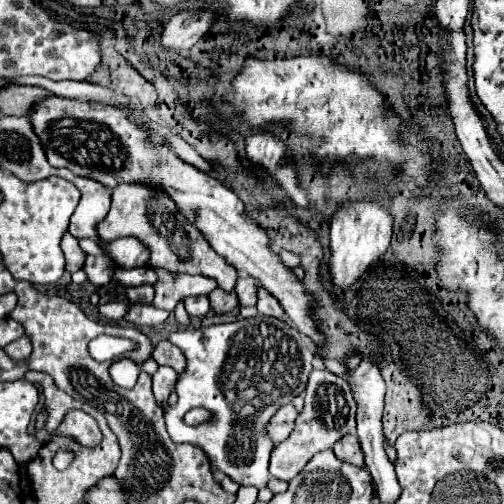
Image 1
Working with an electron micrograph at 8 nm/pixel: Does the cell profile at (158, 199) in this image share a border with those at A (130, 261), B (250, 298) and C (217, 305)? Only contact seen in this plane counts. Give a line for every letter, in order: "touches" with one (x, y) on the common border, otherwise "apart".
A: touches (138, 240)
B: touches (236, 281)
C: touches (224, 290)

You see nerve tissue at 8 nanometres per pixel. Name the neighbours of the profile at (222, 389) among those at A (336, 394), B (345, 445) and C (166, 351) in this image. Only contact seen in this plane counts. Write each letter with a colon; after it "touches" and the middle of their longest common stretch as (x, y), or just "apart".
A: touches (269, 461)
B: apart
C: touches (182, 354)

